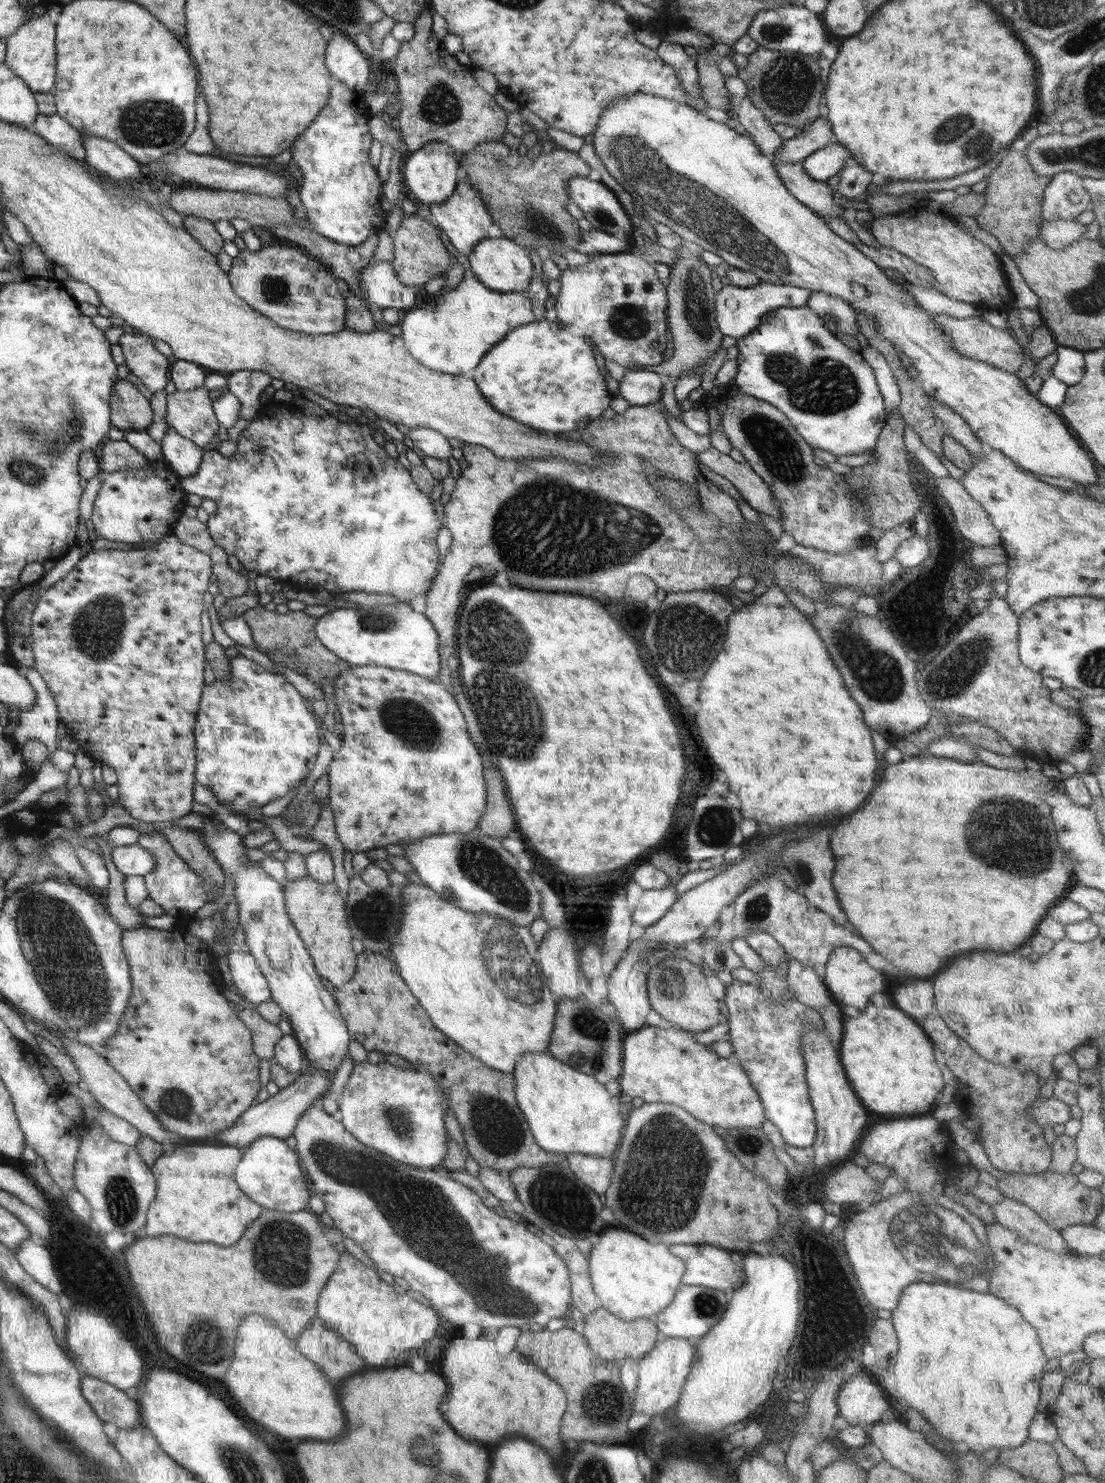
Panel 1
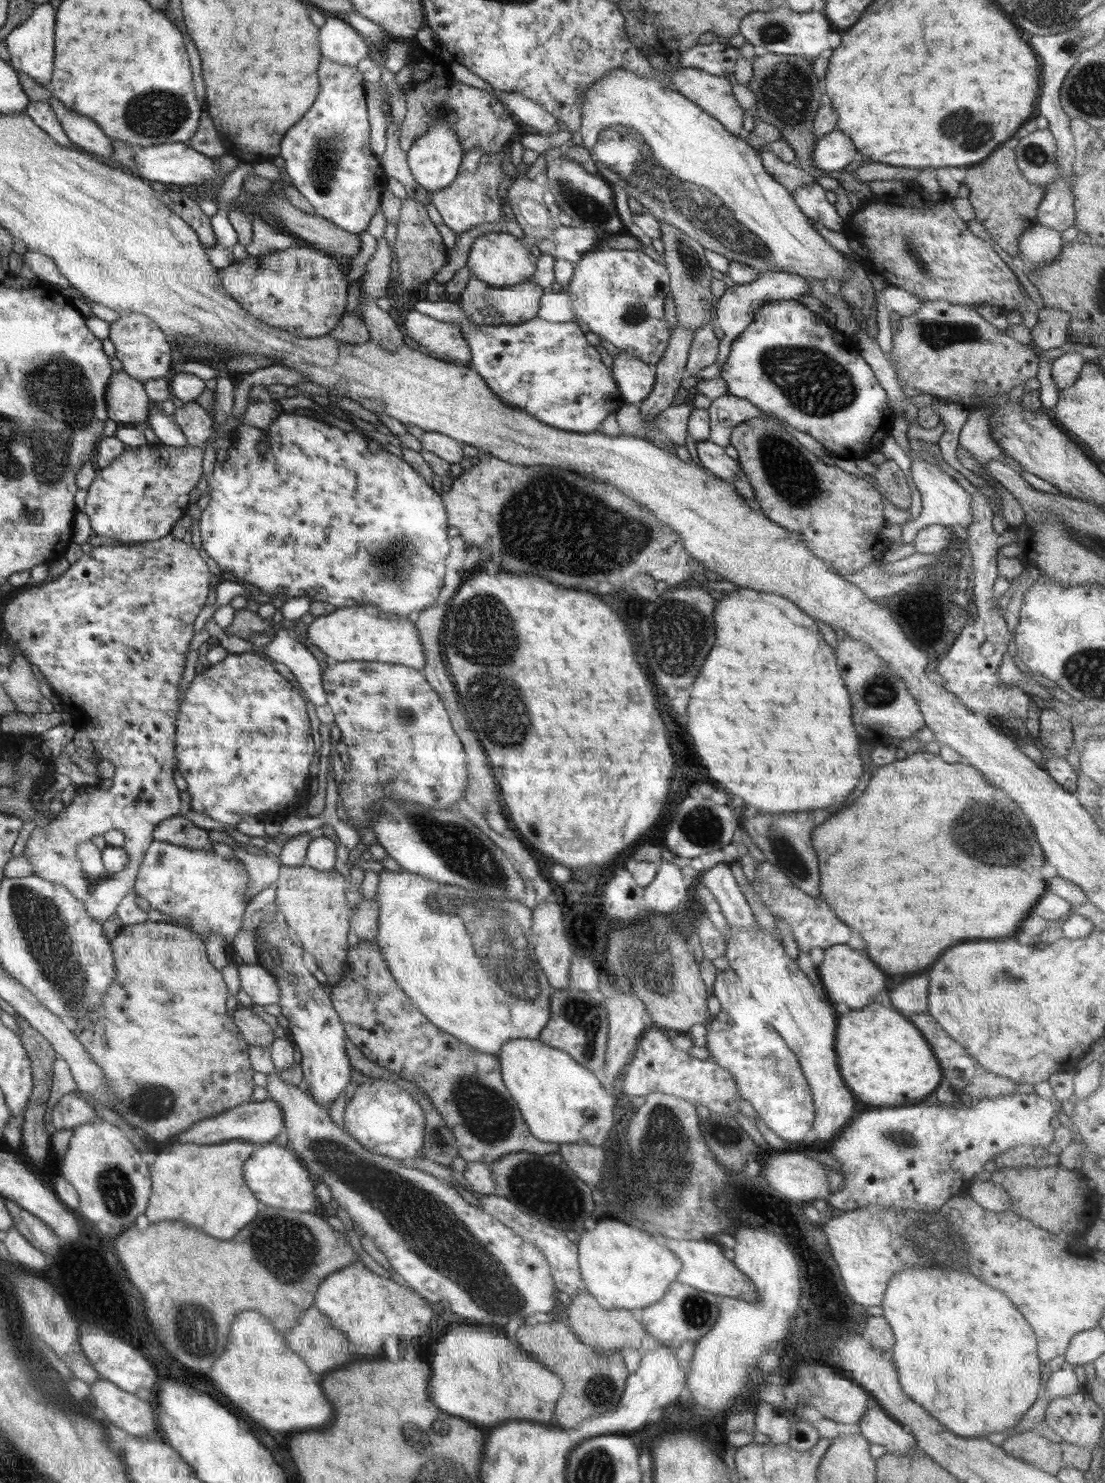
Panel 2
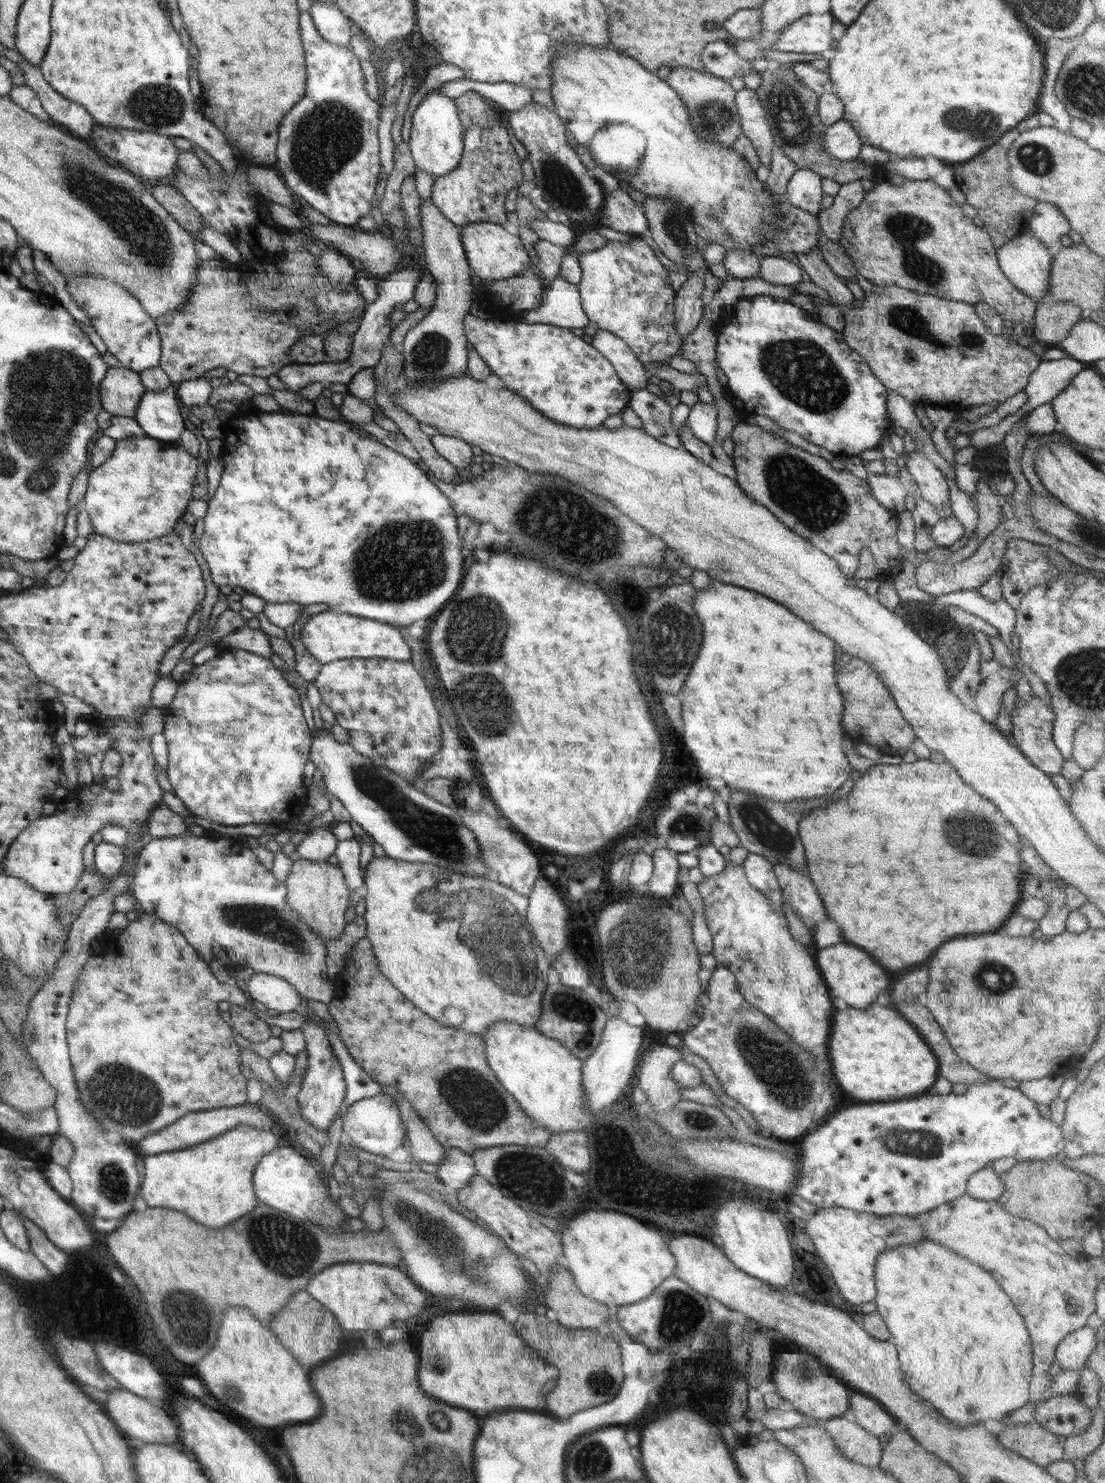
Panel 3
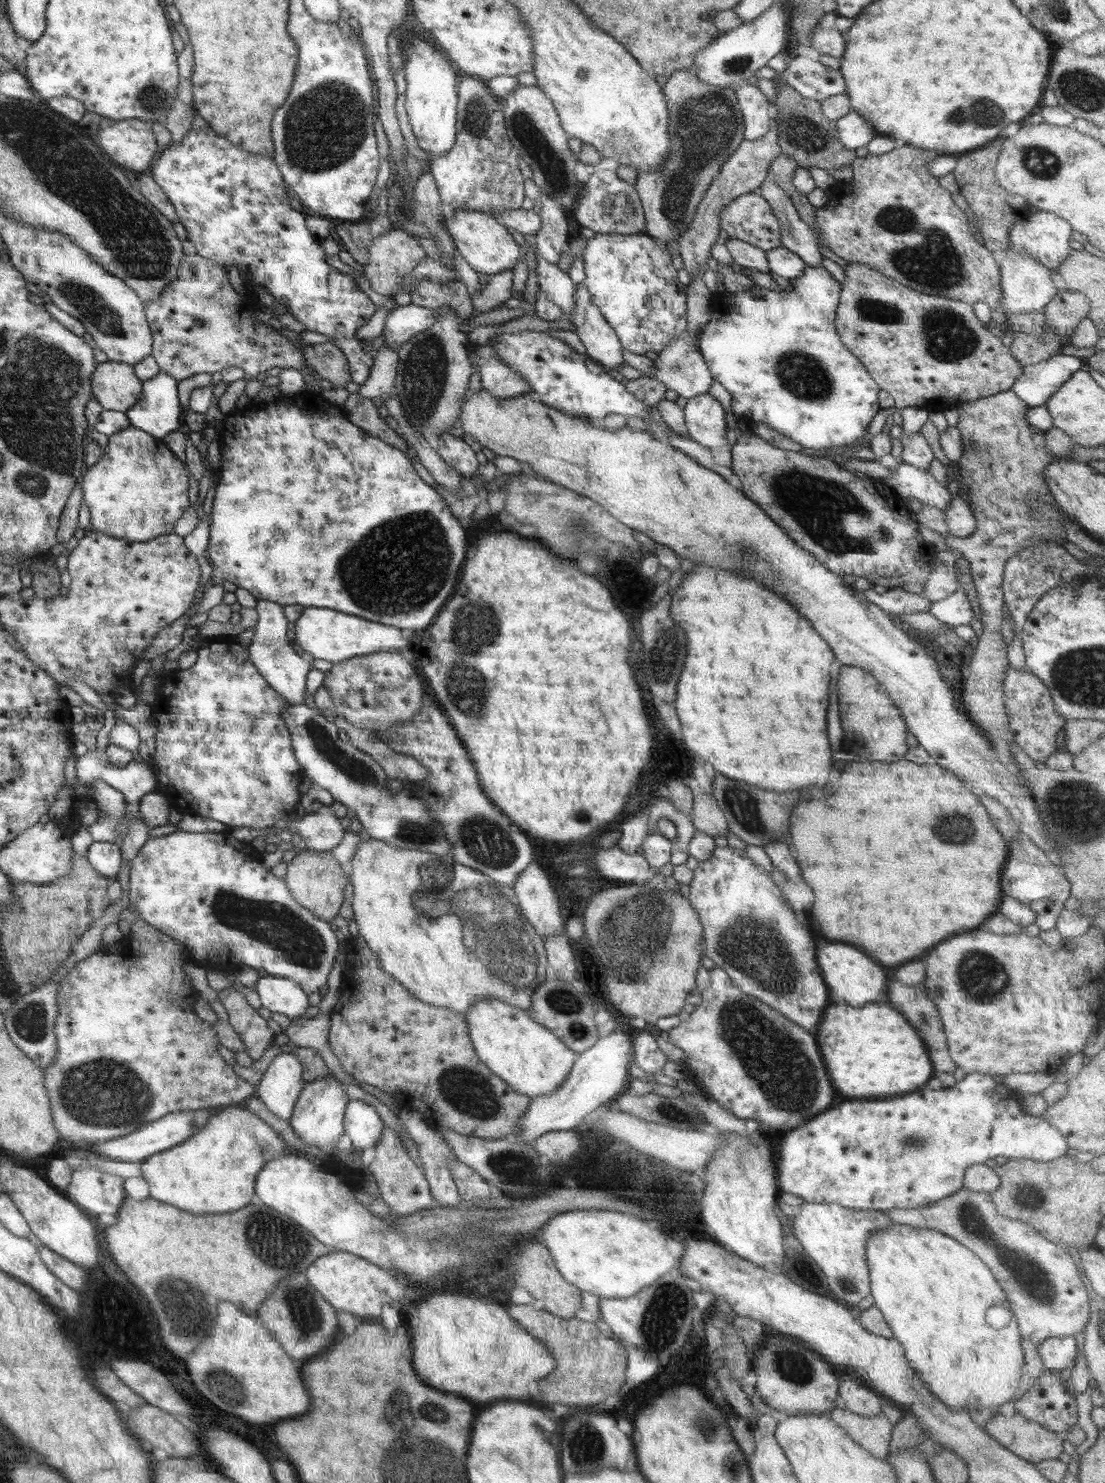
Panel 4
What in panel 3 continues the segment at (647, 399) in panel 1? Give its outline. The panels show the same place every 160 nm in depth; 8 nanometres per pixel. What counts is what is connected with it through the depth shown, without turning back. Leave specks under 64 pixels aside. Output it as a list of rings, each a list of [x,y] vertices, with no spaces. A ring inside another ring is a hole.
[[[598,328],[592,337],[591,345],[614,365],[620,380],[628,386],[630,391],[650,388],[647,378],[651,375],[624,340],[619,339],[609,330]]]

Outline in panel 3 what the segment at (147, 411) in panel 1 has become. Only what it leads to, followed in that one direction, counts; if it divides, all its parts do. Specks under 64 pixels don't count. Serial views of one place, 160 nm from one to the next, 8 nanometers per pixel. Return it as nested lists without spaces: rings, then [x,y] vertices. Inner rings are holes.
[[[110,367],[101,380],[101,404],[111,415],[132,418],[147,390],[139,372]]]

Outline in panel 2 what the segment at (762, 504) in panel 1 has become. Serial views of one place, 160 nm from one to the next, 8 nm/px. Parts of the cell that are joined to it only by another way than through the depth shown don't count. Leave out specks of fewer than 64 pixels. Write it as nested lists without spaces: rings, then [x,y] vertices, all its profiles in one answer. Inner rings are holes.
[[[696,441],[696,452],[704,469],[716,477],[733,483],[739,476],[744,476],[740,464],[725,452],[725,448],[708,441]]]

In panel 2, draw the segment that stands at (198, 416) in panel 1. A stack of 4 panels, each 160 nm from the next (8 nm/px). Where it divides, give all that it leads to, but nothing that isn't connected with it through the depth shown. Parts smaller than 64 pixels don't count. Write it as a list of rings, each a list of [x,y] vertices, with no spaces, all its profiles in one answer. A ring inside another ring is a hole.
[[[196,400],[184,402],[173,414],[177,423],[184,429],[188,444],[193,447],[202,446],[213,436],[213,420],[208,411],[202,409]]]

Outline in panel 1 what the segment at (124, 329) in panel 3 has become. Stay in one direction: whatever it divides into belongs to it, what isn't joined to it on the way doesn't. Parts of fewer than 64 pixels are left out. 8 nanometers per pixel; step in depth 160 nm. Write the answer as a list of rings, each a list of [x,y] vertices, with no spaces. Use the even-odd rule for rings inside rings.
[[[126,332],[119,339],[129,372],[140,378],[144,386],[153,394],[165,389],[172,373],[173,360],[158,351],[153,336],[146,333]]]

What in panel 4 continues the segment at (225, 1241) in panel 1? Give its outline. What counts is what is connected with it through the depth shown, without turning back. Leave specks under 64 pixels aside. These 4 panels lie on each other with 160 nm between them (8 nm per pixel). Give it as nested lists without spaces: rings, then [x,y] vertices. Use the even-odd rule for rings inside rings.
[[[230,1105],[216,1109],[207,1123],[183,1143],[173,1146],[164,1152],[152,1155],[141,1163],[143,1177],[150,1184],[150,1197],[166,1204],[184,1209],[196,1216],[206,1214],[228,1214],[248,1206],[256,1200],[256,1182],[265,1164],[284,1154],[284,1140],[278,1132],[274,1132],[258,1115],[239,1105]]]

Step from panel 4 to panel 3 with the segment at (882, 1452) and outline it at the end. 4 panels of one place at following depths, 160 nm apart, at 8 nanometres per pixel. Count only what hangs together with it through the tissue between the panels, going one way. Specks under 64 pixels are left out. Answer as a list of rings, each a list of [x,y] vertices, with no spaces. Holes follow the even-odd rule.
[[[848,1413],[834,1417],[834,1420],[826,1420],[824,1428],[834,1442],[834,1446],[844,1456],[869,1467],[879,1466],[883,1457],[880,1438],[868,1434],[862,1426],[858,1426],[852,1420],[852,1416]]]

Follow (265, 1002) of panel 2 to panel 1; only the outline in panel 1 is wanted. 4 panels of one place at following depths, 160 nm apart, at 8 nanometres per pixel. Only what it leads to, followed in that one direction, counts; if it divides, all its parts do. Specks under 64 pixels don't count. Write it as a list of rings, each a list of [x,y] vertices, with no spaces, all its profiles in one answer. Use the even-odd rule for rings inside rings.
[[[234,949],[226,958],[232,982],[238,988],[240,997],[256,1005],[272,999],[268,978],[261,972],[255,957],[248,952]]]

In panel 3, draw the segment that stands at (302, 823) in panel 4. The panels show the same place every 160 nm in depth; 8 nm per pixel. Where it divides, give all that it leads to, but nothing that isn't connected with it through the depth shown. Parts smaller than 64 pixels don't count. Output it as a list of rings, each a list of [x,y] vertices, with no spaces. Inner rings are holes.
[[[314,827],[308,830],[307,836],[296,845],[297,859],[326,862],[329,856],[335,854],[337,842],[338,839],[336,839],[336,836],[332,833],[332,827]]]

